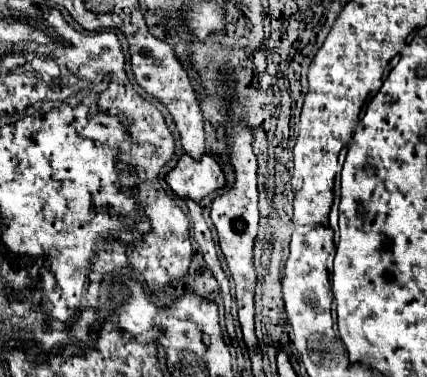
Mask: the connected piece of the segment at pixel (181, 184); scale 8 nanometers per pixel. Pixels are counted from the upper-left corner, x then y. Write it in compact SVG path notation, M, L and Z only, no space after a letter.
M182 154L178 164L164 176L166 184L182 198L202 200L206 194L224 188L224 174L214 158L204 154L200 160Z

